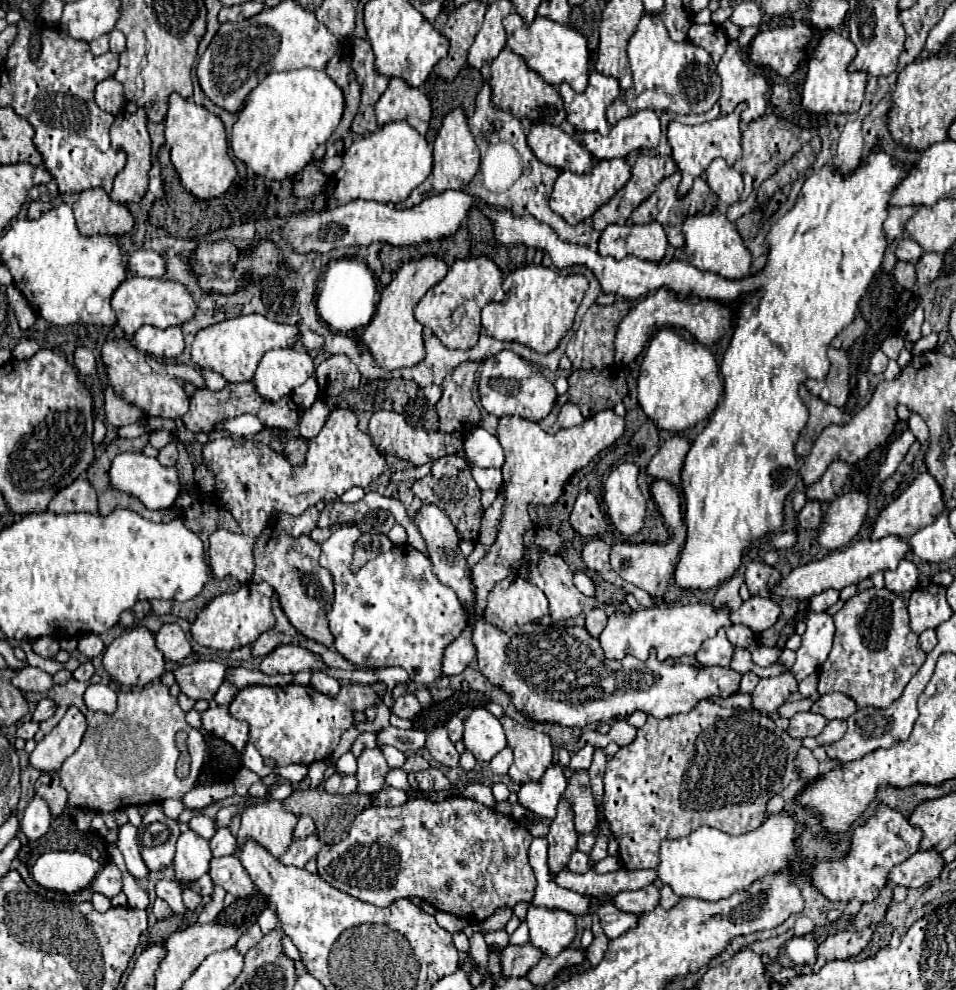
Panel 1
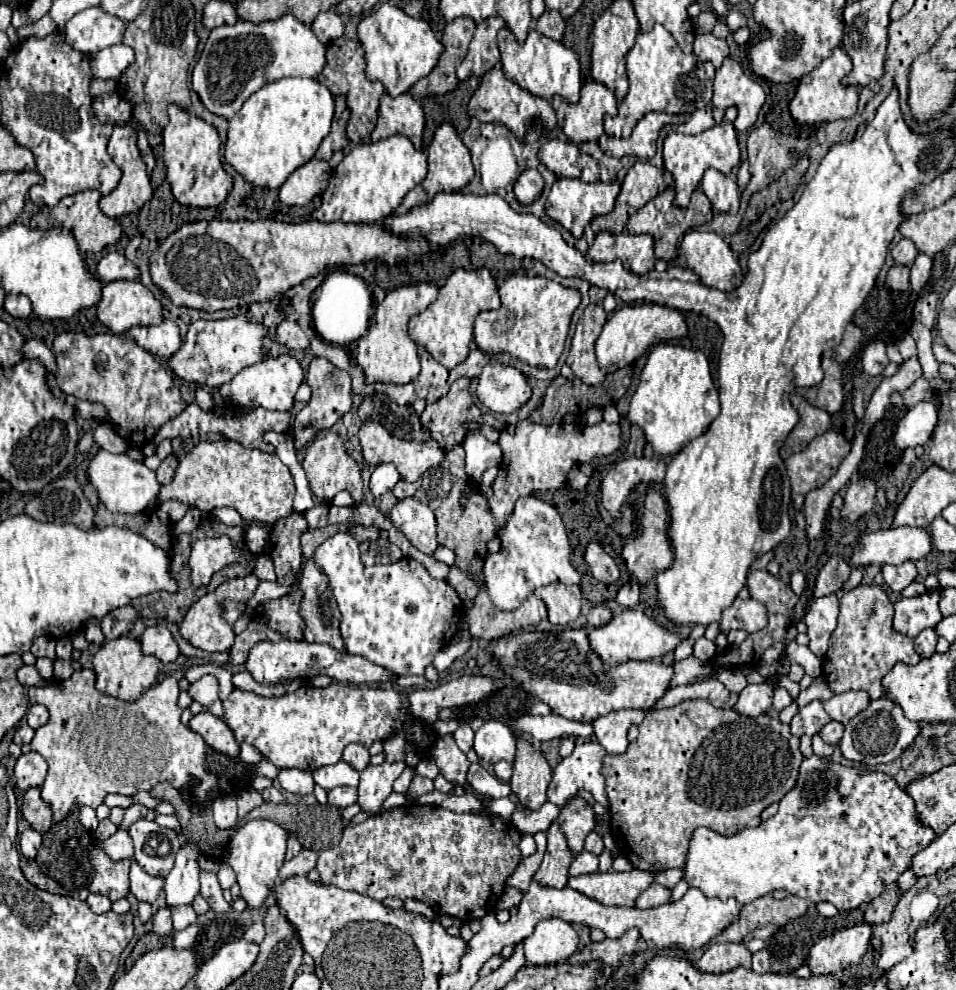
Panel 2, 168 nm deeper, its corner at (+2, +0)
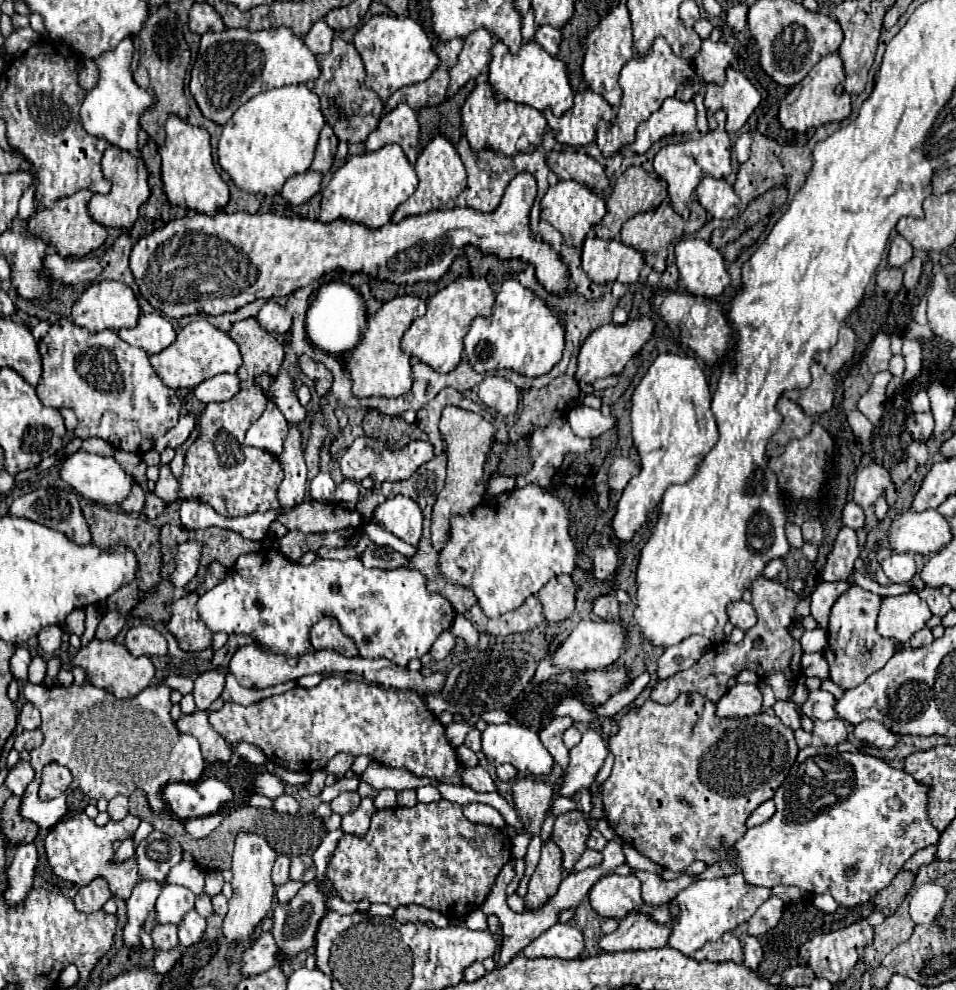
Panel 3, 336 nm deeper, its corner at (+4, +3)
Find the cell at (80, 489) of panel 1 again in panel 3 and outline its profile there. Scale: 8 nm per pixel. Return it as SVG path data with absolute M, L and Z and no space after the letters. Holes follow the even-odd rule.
M42 487L42 489L36 489L32 493L26 493L22 497L18 497L12 505L10 505L10 515L16 515L16 517L24 517L24 519L30 519L30 521L38 521L46 527L52 527L52 529L58 529L62 531L68 539L76 541L76 543L90 543L92 537L90 537L90 527L88 527L88 521L80 509L80 497L78 493L70 491L70 489L60 489L60 487Z

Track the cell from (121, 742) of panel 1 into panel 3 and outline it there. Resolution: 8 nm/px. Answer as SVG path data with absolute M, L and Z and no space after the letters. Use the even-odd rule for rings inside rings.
M88 681L84 685L72 683L70 687L26 683L26 701L34 703L42 713L40 731L44 733L44 743L30 751L30 765L34 767L36 777L22 795L22 817L34 821L38 827L54 827L66 811L68 793L74 789L82 789L94 799L112 799L118 793L130 795L140 787L146 791L150 807L160 811L166 783L198 781L206 763L198 739L176 729L170 717L170 693L172 689L164 683L154 683L134 699L118 699L118 709L114 709L114 695L96 689ZM46 763L62 763L72 773L70 787L50 801L38 797L42 767Z

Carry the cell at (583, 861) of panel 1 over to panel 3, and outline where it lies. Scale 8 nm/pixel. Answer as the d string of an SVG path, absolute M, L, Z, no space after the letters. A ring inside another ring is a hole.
M586 849L584 855L580 857L580 861L574 865L574 869L576 869L576 871L582 871L582 869L588 869L588 867L596 867L600 861L602 861L602 853L600 853L600 851Z

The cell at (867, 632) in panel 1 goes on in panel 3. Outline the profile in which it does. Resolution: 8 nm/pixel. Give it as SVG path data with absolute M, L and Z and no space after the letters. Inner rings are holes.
M852 585L832 607L830 625L828 625L828 647L824 657L830 665L830 679L846 689L858 687L868 675L882 669L888 659L900 651L900 643L896 639L884 639L876 631L876 617L880 611L882 597L874 595L858 585Z

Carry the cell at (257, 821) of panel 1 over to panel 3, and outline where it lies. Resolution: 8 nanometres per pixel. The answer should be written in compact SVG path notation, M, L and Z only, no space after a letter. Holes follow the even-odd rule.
M240 831L236 835L236 845L234 845L234 855L232 855L232 887L234 887L234 895L228 901L230 909L224 917L224 935L230 943L234 941L244 941L252 935L254 927L264 919L264 915L272 909L272 899L274 899L274 891L276 885L272 883L272 865L276 861L278 853L270 847L270 843L266 841L266 837L258 835L258 833L246 833Z

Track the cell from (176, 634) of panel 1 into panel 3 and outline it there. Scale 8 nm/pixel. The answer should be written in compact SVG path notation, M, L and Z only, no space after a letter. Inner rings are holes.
M140 625L140 627L132 627L126 633L126 649L134 657L140 657L140 655L154 657L154 655L166 655L168 653L168 643L162 637L162 633L156 631L154 627Z

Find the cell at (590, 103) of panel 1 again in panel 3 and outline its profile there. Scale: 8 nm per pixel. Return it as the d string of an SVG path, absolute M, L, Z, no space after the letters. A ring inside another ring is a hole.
M590 89L578 93L574 105L562 117L552 115L550 109L544 109L544 115L548 119L550 129L556 135L556 141L574 147L588 145L594 141L596 125L600 119L608 123L616 119L614 107L610 107L610 103L606 103L602 95Z

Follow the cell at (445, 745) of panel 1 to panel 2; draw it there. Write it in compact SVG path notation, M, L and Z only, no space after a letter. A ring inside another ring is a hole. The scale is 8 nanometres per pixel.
M450 734L438 736L430 758L436 762L436 766L440 768L440 774L448 782L452 782L452 784L466 784L468 782L466 774L468 774L470 762L468 762L466 754L456 746L456 742Z

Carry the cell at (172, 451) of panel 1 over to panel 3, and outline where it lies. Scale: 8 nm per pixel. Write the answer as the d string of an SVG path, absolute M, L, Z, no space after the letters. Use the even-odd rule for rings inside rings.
M160 465L160 477L156 481L154 493L166 503L172 503L176 501L176 491L178 491L178 479L172 475L170 465Z

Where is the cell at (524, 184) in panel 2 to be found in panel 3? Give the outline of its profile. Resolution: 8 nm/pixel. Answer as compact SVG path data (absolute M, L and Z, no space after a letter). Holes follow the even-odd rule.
M522 171L518 173L500 201L500 207L494 213L480 213L474 209L434 209L424 215L410 215L398 223L386 223L384 227L370 229L362 223L352 223L346 219L336 219L332 223L302 219L302 217L278 217L274 213L224 213L218 211L214 217L204 213L186 215L182 219L174 219L168 225L152 231L144 239L136 241L130 253L130 269L140 285L140 293L148 299L154 309L162 311L168 317L184 317L194 313L222 315L228 311L236 311L256 299L272 299L280 295L290 295L296 289L308 285L310 281L322 277L328 271L352 271L366 273L376 279L412 285L416 281L438 281L452 261L464 253L466 245L474 245L484 253L494 253L500 259L524 259L534 263L538 281L552 293L566 293L568 289L568 269L558 259L556 251L544 243L534 239L528 223L528 213L536 197L536 179Z

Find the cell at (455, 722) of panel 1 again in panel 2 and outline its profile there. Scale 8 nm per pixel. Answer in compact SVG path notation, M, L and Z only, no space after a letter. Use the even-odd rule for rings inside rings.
M462 724L462 726L454 732L454 740L456 740L458 748L460 748L464 754L468 754L468 750L470 750L472 744L474 744L474 730L472 730L468 724Z

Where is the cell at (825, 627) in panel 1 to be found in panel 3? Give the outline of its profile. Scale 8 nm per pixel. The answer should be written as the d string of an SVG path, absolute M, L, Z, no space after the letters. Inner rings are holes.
M820 583L816 591L812 593L812 617L816 619L820 629L828 627L830 609L836 603L836 599L848 589L848 583Z

